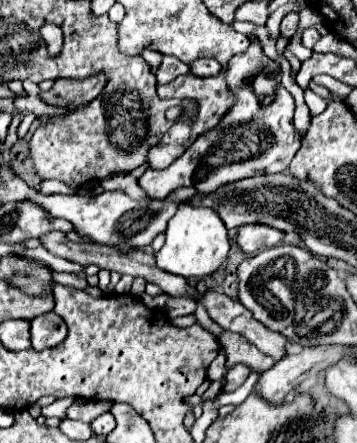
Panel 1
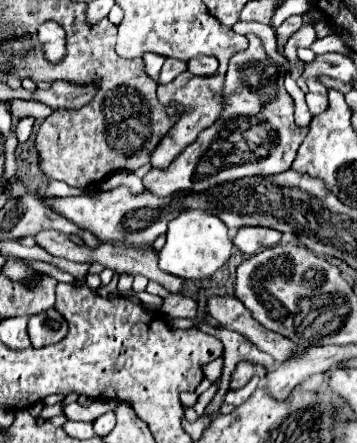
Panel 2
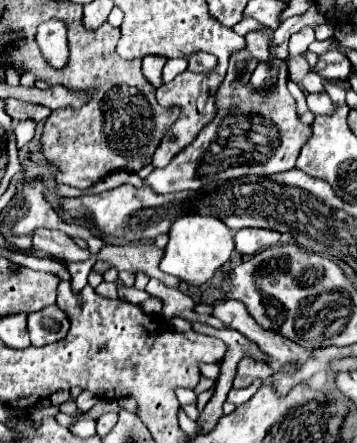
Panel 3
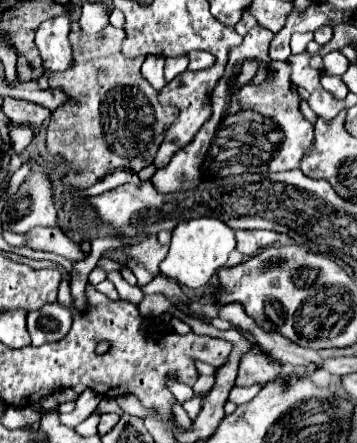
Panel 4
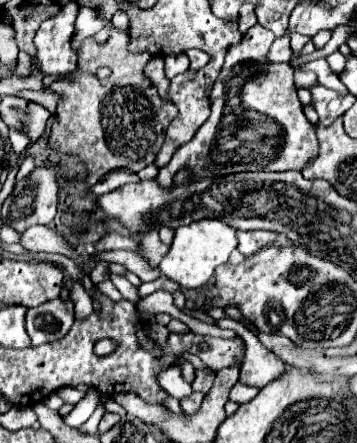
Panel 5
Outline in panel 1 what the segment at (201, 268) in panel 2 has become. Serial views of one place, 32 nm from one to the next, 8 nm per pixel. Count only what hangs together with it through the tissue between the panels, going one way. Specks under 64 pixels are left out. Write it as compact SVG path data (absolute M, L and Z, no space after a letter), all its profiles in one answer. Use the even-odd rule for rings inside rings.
M180 206L176 216L168 222L166 244L156 252L156 262L164 272L178 274L184 278L204 278L214 274L230 252L230 238L224 222L210 208Z

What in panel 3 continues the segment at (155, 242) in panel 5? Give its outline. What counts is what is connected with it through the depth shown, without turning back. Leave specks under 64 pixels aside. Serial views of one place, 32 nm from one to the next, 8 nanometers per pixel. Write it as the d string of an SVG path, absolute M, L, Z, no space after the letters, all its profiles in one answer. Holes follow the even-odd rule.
M154 240L150 242L140 242L140 244L124 244L124 246L106 246L102 248L102 252L98 254L100 260L110 262L112 266L116 266L116 270L142 270L146 272L150 278L158 278L164 280L164 284L168 284L170 288L180 286L180 280L164 274L158 264L162 260L164 248L158 248L154 244Z

